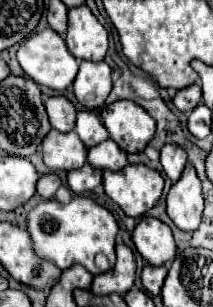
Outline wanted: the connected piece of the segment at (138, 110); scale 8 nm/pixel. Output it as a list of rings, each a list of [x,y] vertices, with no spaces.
[[[115,101],[101,111],[111,139],[125,153],[141,153],[155,135],[155,119],[133,101]]]

